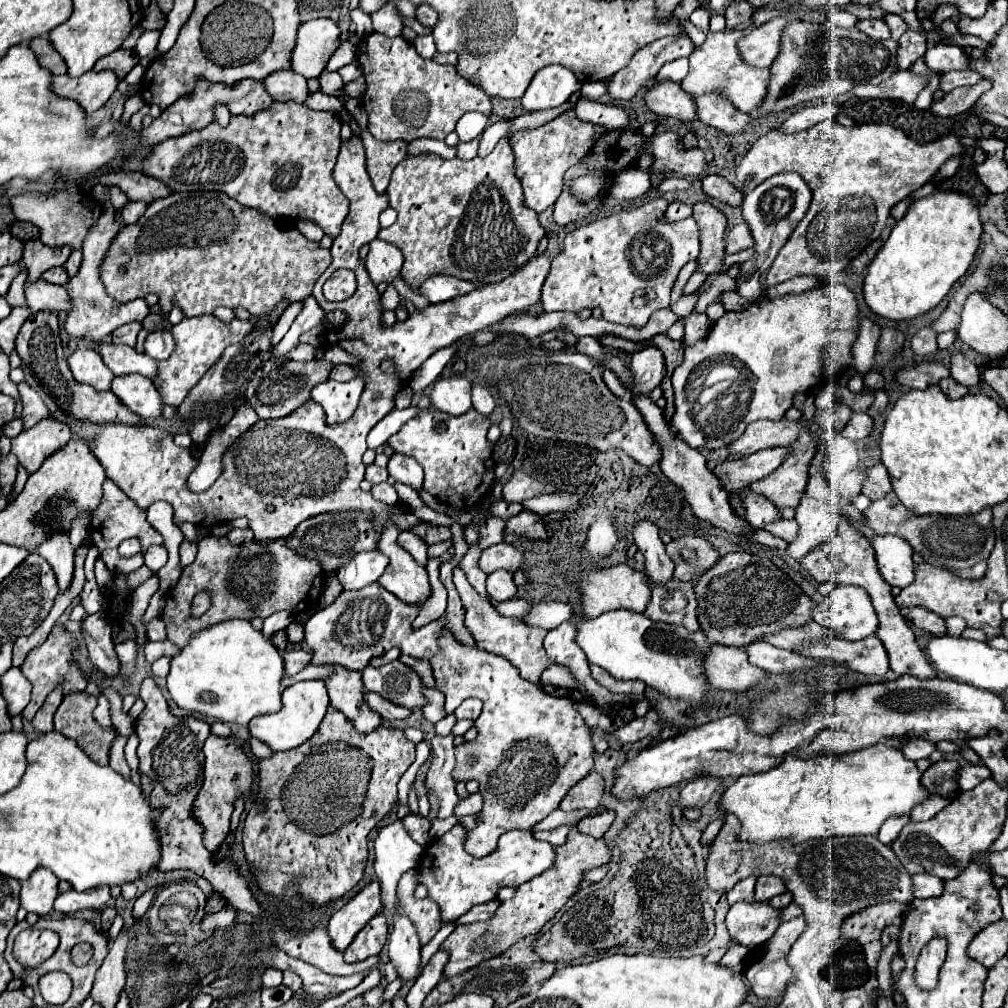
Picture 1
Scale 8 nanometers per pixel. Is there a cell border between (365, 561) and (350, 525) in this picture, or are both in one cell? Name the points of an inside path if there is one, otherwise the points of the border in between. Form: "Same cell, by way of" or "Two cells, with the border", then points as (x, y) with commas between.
Two cells, with the border (334, 574), (343, 565), (346, 565), (347, 561), (352, 560), (356, 554), (377, 549)

